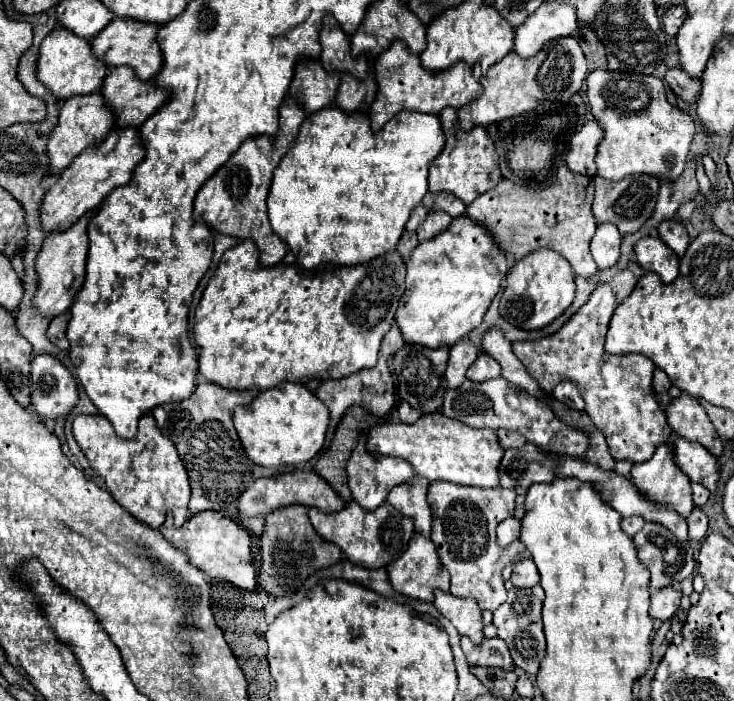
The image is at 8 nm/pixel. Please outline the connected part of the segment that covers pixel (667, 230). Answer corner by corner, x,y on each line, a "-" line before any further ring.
675,218
673,220
665,220
665,222
659,224
657,230
659,230
661,240
665,244
669,244
677,252
677,256
685,254
685,250
689,246
689,234
687,234
685,226
679,220
675,220

